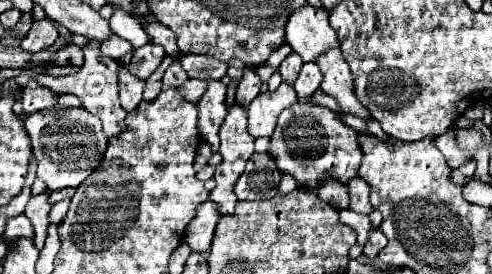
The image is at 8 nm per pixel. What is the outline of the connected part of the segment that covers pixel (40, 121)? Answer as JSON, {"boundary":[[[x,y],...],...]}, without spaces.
{"boundary":[[[73,109],[73,113],[65,115],[33,113],[25,121],[25,129],[39,163],[37,177],[45,181],[49,191],[79,187],[99,167],[109,141],[101,131],[101,121],[85,109]]]}

